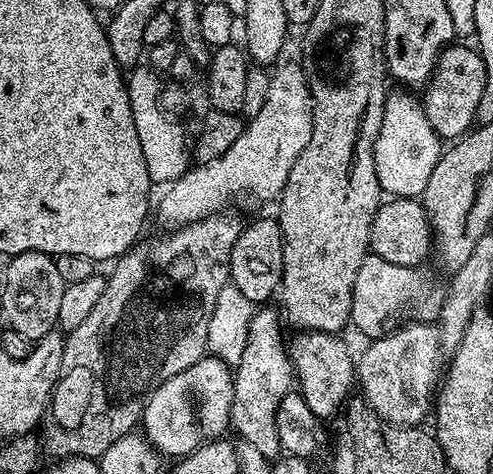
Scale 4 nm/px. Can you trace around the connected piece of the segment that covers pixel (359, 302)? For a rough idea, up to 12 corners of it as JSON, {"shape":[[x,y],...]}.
{"shape":[[371,251],[349,320],[365,339],[436,322],[447,289]]}

